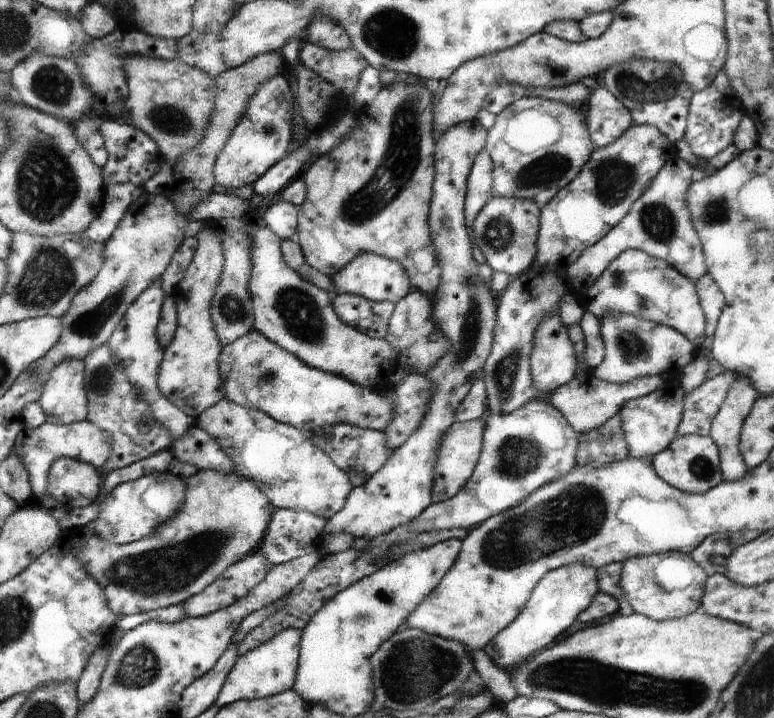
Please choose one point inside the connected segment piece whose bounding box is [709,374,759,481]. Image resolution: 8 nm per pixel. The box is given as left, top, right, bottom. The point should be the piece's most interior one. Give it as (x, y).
(726, 427)

